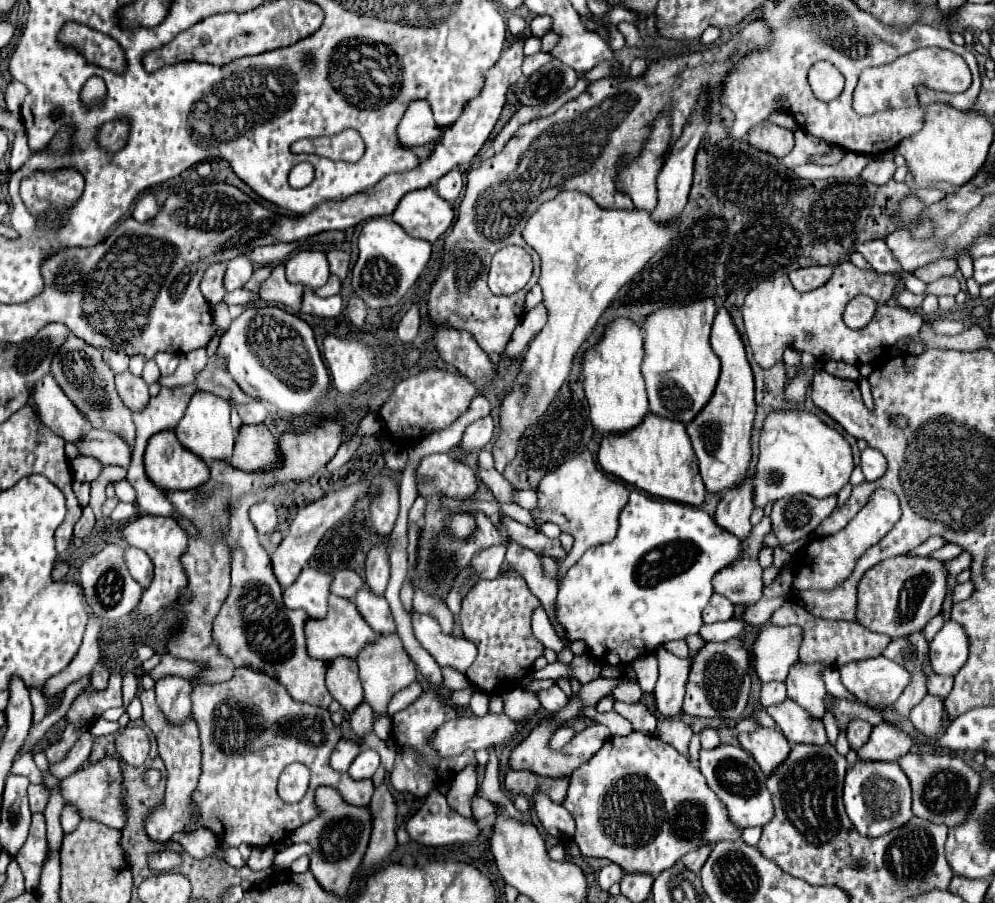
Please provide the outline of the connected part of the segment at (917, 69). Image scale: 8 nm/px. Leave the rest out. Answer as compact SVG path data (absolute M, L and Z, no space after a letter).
M921 48L904 55L890 64L879 66L879 68L867 68L863 70L859 84L853 94L853 106L857 114L873 114L877 110L887 108L899 108L899 106L915 106L918 100L917 92L919 86L939 90L939 92L965 92L971 84L971 72L959 54L943 48Z

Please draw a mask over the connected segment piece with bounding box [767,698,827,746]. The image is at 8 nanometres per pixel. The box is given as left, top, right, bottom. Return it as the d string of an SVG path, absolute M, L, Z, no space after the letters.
M789 698L783 700L779 706L771 706L767 714L777 722L779 730L791 744L827 744L823 724L815 722L815 718L811 718L807 710L803 710Z

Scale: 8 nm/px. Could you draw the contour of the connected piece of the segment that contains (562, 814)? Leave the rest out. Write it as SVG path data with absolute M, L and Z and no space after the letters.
M535 794L535 810L537 818L547 830L547 834L559 838L559 840L571 840L575 834L575 822L573 816L561 806L553 804L545 794Z

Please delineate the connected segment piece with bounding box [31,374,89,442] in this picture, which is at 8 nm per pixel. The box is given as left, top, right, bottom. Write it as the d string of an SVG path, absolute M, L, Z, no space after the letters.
M51 374L35 384L31 400L41 424L45 424L65 442L75 442L87 432L87 420L79 414L79 410L75 410L73 402L63 394Z

